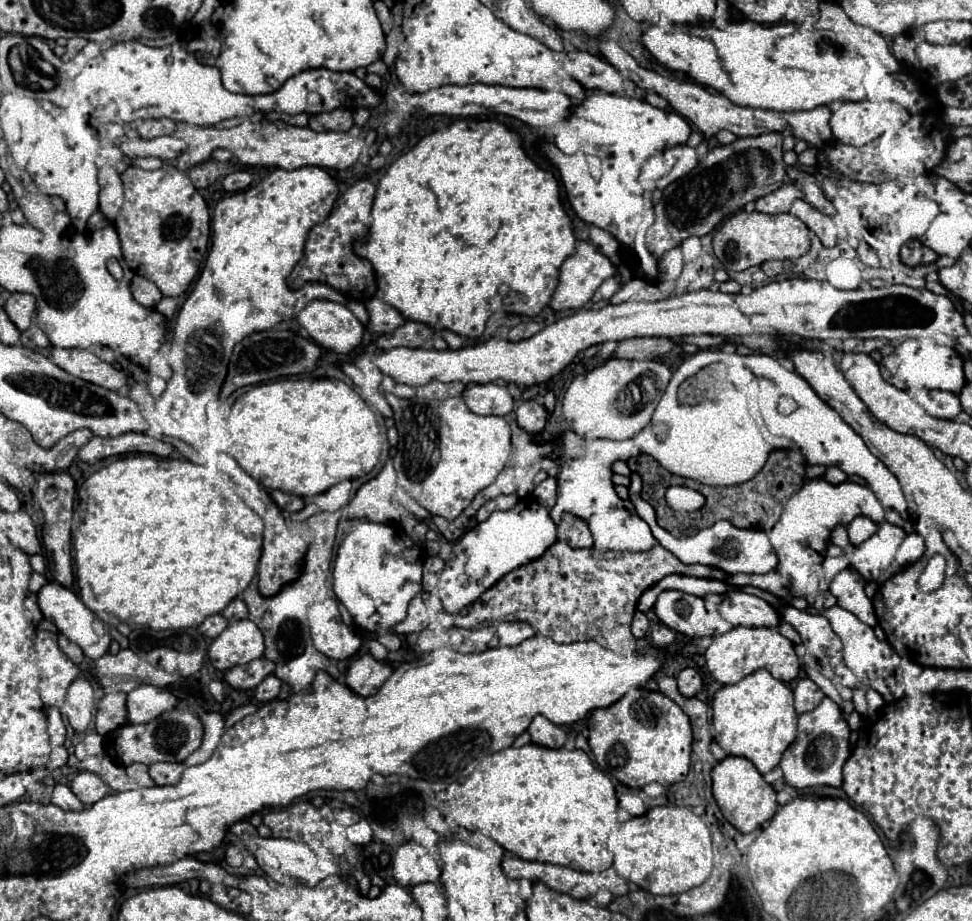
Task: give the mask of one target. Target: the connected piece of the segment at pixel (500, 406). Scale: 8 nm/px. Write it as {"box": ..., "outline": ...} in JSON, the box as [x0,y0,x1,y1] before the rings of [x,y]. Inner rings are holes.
{"box":[463,383,515,415],"outline":[[[503,383],[471,385],[463,391],[467,407],[477,415],[509,415],[515,407],[511,393]]]}

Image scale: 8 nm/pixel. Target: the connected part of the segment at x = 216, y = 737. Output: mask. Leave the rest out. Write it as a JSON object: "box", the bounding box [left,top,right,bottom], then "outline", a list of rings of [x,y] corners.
{"box":[185,713,225,767],"outline":[[[203,713],[201,721],[207,727],[207,733],[205,733],[205,739],[201,745],[201,753],[193,753],[193,759],[187,759],[187,763],[185,763],[187,767],[205,763],[205,759],[209,759],[209,755],[213,755],[213,751],[217,749],[217,743],[221,741],[223,731],[225,731],[225,721],[223,721],[221,713]]]}

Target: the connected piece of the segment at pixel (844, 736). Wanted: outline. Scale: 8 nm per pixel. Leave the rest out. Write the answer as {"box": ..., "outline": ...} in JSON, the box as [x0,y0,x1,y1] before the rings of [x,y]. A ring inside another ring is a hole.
{"box":[779,697,850,790],"outline":[[[829,697],[825,699],[809,713],[803,713],[798,717],[797,739],[789,745],[785,751],[779,767],[783,769],[785,781],[791,787],[802,790],[817,786],[841,787],[843,785],[842,769],[850,757],[850,734],[845,719],[841,717],[841,709],[837,703],[833,703]]]}

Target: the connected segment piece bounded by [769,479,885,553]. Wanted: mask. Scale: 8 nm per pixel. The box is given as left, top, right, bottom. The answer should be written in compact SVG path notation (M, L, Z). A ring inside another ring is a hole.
M811 479L789 499L781 519L771 529L769 539L775 549L783 549L793 543L801 543L801 545L809 543L809 547L823 553L833 527L847 525L849 521L853 521L859 515L865 515L865 517L873 519L875 523L881 523L885 519L885 511L881 507L877 495L873 495L873 491L867 485L859 485L859 483L851 483L851 481L833 485L825 479Z

